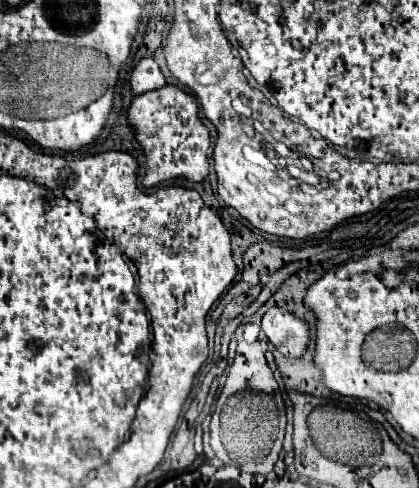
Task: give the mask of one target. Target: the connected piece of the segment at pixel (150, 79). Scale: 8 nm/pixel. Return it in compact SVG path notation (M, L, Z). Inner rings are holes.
M151 57L141 59L133 67L133 73L131 73L131 79L129 79L129 87L131 87L133 95L159 89L159 87L163 87L163 83L165 83L165 77L159 71L159 65Z

